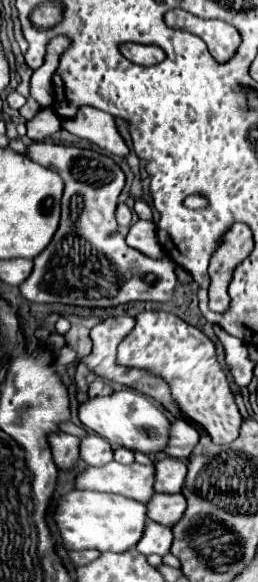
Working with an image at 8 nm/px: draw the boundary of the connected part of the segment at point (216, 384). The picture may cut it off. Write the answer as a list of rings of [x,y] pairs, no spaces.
[[[144,311],[136,317],[132,333],[120,343],[118,363],[148,369],[164,377],[182,413],[202,425],[214,443],[232,443],[238,437],[242,415],[236,397],[216,359],[214,343],[200,329],[166,311]]]

